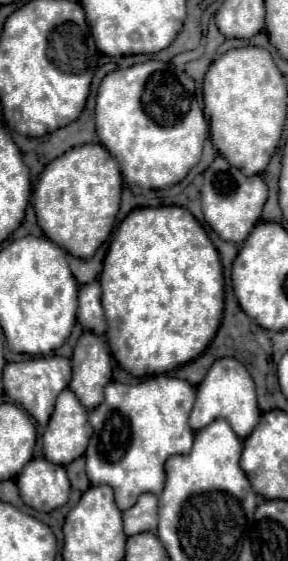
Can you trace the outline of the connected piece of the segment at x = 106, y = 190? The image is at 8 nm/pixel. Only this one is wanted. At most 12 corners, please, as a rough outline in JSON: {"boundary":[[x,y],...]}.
{"boundary":[[99,143],[35,185],[43,233],[89,259],[109,237],[121,169]]}

